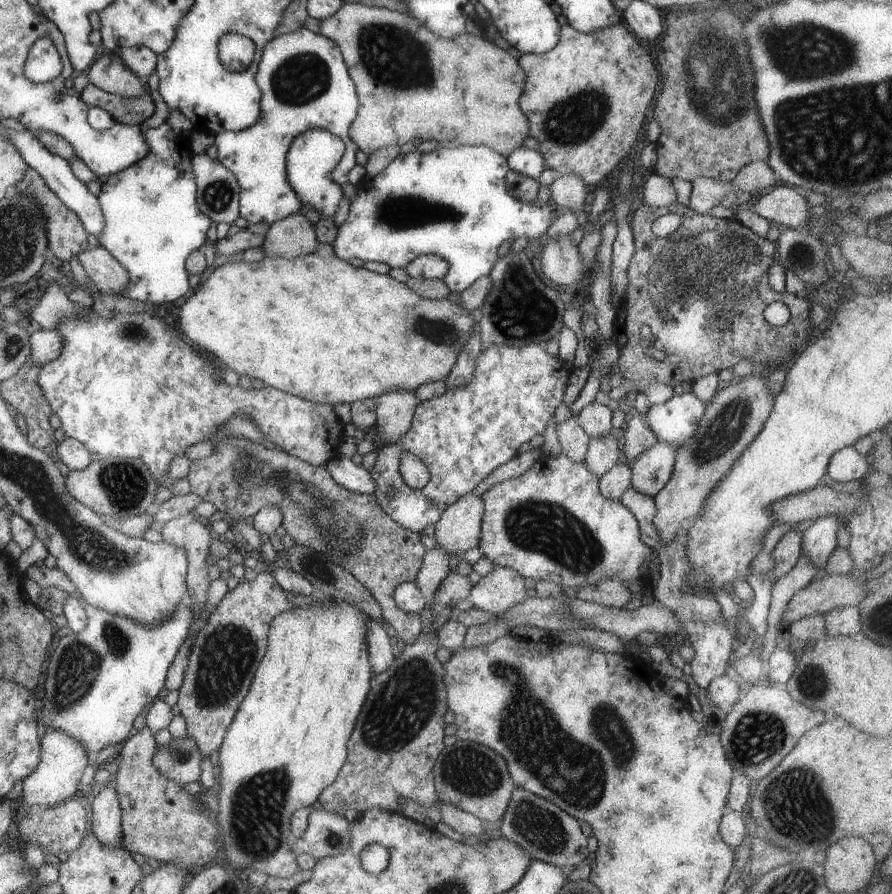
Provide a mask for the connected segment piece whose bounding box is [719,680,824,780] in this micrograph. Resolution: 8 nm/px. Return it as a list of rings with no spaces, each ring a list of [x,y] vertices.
[[[764,680],[747,687],[746,696],[733,704],[719,737],[735,774],[746,774],[752,780],[760,780],[778,766],[808,728],[822,722],[822,712],[812,712],[810,708],[796,704],[783,686],[774,686]]]

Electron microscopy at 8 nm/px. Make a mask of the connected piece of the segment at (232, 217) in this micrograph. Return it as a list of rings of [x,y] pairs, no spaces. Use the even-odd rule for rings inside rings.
[[[206,151],[202,154],[193,155],[192,166],[196,175],[198,208],[216,224],[219,222],[233,224],[241,216],[239,213],[239,194],[241,190],[238,177],[218,159],[210,158]]]

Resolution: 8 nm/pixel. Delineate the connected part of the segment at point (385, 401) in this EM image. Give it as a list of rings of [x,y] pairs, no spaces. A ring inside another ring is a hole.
[[[388,391],[382,393],[377,403],[377,421],[373,440],[381,447],[396,444],[408,432],[419,400],[414,391]]]

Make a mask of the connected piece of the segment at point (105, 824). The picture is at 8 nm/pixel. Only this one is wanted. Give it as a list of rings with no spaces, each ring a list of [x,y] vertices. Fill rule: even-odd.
[[[114,783],[94,798],[92,805],[92,834],[98,842],[110,848],[122,848],[122,811]]]

